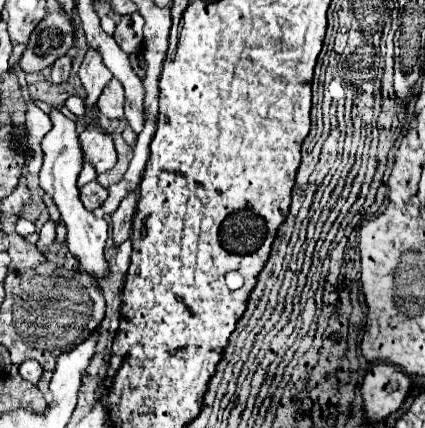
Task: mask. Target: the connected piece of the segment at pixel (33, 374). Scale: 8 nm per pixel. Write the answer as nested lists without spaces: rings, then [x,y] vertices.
[[[23,362],[21,366],[19,366],[19,374],[27,380],[27,382],[31,382],[31,384],[37,384],[39,382],[39,378],[41,378],[41,372],[43,372],[43,368],[41,368],[41,364],[39,362]]]

